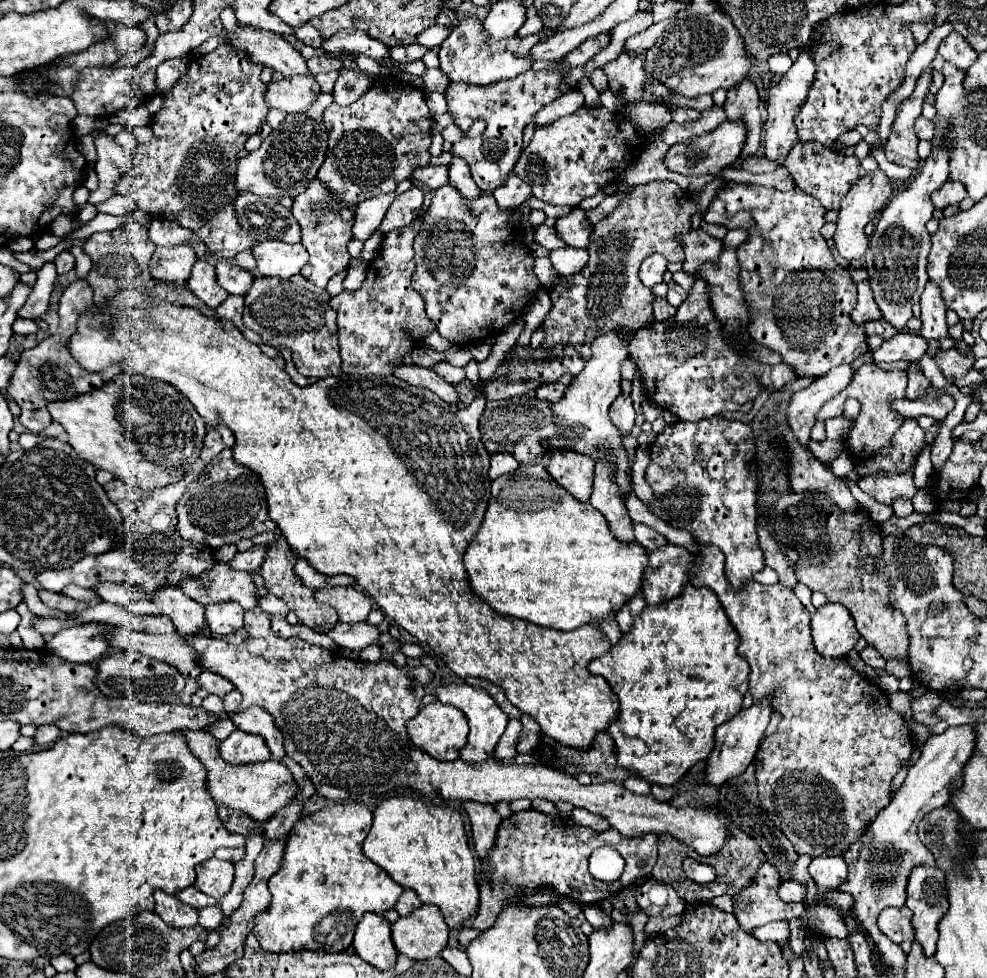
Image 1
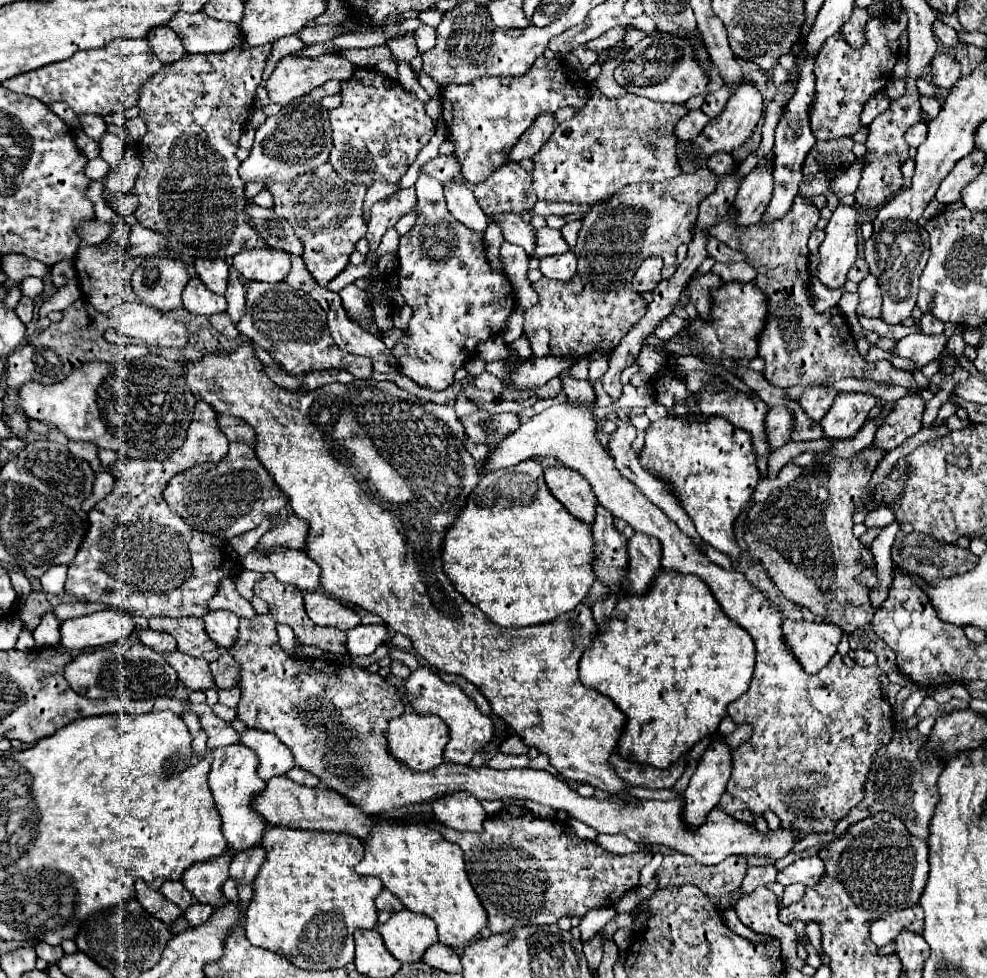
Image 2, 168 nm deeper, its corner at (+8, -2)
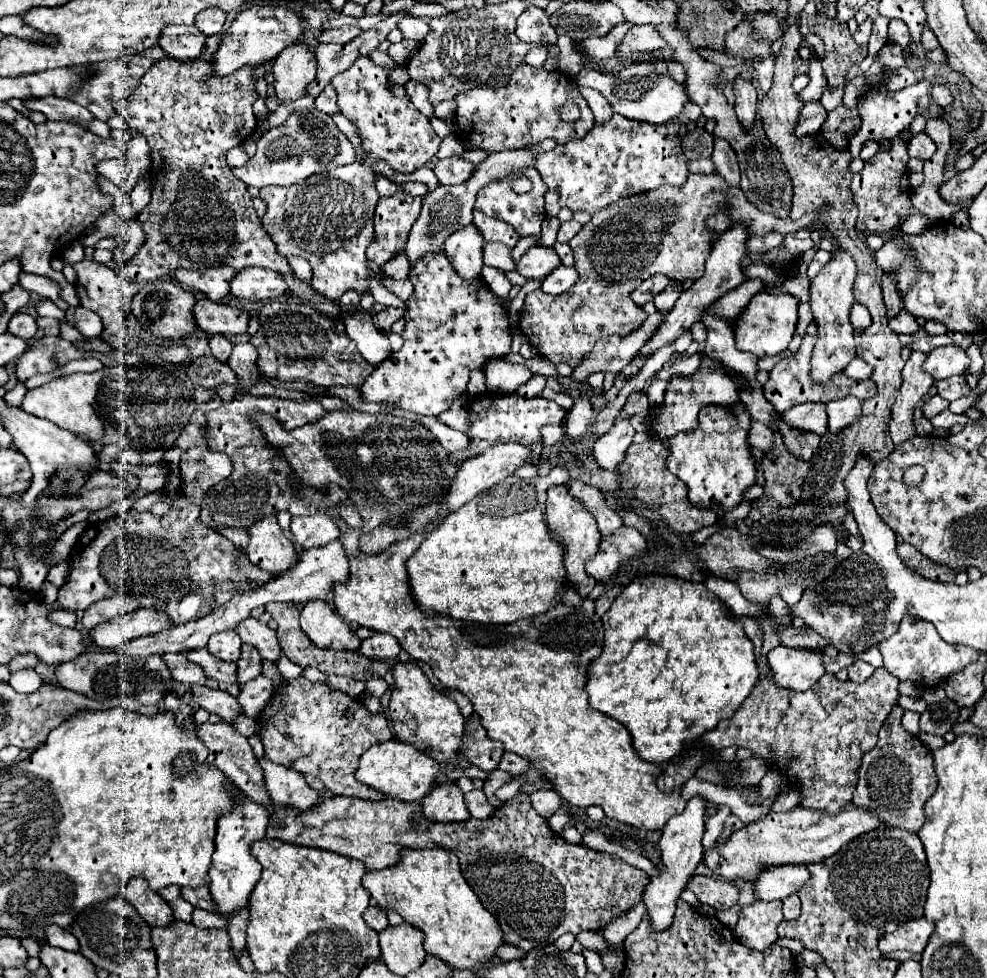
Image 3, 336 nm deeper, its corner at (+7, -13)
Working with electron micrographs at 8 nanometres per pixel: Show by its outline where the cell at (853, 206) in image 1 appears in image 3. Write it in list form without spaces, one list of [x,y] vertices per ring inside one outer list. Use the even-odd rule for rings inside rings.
[[[844,249],[832,251],[832,259],[824,265],[824,269],[812,279],[810,283],[810,305],[814,313],[814,321],[818,325],[818,341],[812,353],[812,369],[810,375],[816,383],[828,381],[834,373],[844,369],[856,357],[856,343],[854,343],[854,329],[848,321],[850,307],[854,303],[852,283],[856,277],[856,263]]]

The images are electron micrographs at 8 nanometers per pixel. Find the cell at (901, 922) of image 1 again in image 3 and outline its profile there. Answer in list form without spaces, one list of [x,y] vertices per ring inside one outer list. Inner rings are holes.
[[[924,917],[912,919],[904,925],[900,925],[900,929],[896,929],[894,933],[884,935],[878,941],[878,949],[880,949],[880,953],[890,953],[890,951],[922,953],[932,931],[934,931],[934,925],[928,923]]]

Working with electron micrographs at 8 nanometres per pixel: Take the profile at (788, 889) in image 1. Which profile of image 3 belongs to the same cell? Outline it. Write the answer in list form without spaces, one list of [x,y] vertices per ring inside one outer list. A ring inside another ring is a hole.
[[[790,895],[782,903],[784,903],[784,919],[796,919],[800,915],[800,899],[798,899],[798,895]]]

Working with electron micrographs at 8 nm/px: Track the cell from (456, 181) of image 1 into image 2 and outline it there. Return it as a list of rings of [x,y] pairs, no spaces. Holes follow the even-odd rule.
[[[459,182],[447,184],[445,198],[447,198],[447,210],[453,214],[455,220],[465,224],[473,232],[485,232],[485,228],[489,226],[489,218],[483,214],[483,210],[475,202],[475,196],[465,184]]]

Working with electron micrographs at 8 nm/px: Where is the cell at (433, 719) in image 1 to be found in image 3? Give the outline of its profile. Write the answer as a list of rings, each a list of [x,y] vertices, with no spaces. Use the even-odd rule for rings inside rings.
[[[390,739],[372,745],[362,757],[356,771],[356,779],[364,785],[370,785],[378,789],[380,793],[388,797],[396,797],[402,801],[416,801],[422,799],[434,785],[436,773],[438,773],[438,761],[432,759],[430,753],[424,753],[420,749],[412,749],[412,745]]]

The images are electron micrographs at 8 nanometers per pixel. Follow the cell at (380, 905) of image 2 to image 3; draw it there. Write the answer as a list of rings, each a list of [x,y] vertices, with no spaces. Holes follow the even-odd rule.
[[[370,905],[366,911],[364,911],[364,919],[366,923],[376,929],[376,931],[382,931],[388,927],[388,919],[386,919],[386,911],[378,905]]]

